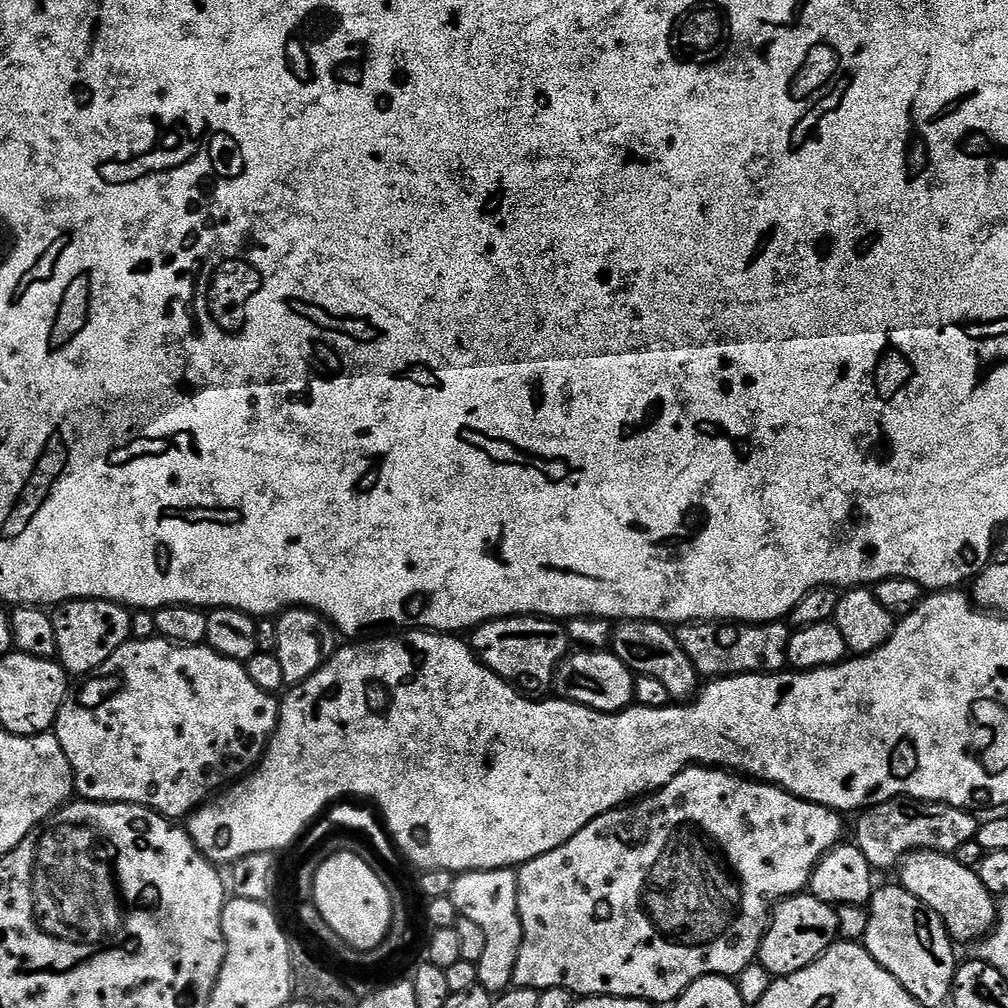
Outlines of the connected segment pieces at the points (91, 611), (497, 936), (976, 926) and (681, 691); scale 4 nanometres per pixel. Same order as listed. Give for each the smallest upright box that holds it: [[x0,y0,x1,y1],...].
[[51,600,133,678],[450,868,522,994],[898,852,997,942],[610,620,698,702]]

